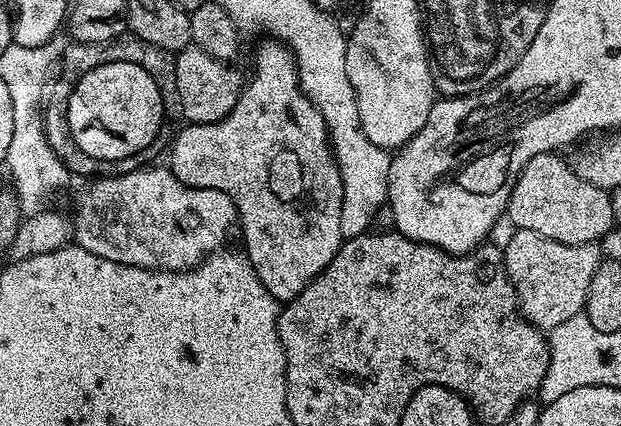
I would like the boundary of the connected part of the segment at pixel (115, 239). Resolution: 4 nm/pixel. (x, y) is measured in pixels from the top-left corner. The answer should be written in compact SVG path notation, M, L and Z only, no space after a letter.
M144 167L137 171L129 171L125 175L117 175L116 177L97 177L90 182L91 185L79 198L75 201L75 213L73 212L73 241L79 245L86 253L93 255L101 255L101 259L109 259L113 263L125 263L133 267L141 267L142 269L164 269L170 273L182 273L185 269L193 269L199 262L210 257L212 253L220 252L224 248L223 245L227 241L227 236L231 233L231 228L236 228L237 214L235 212L235 204L233 199L229 199L229 195L225 195L225 191L217 191L216 189L202 189L199 185L186 185L181 183L181 179L177 179L170 168L155 169L159 167Z

